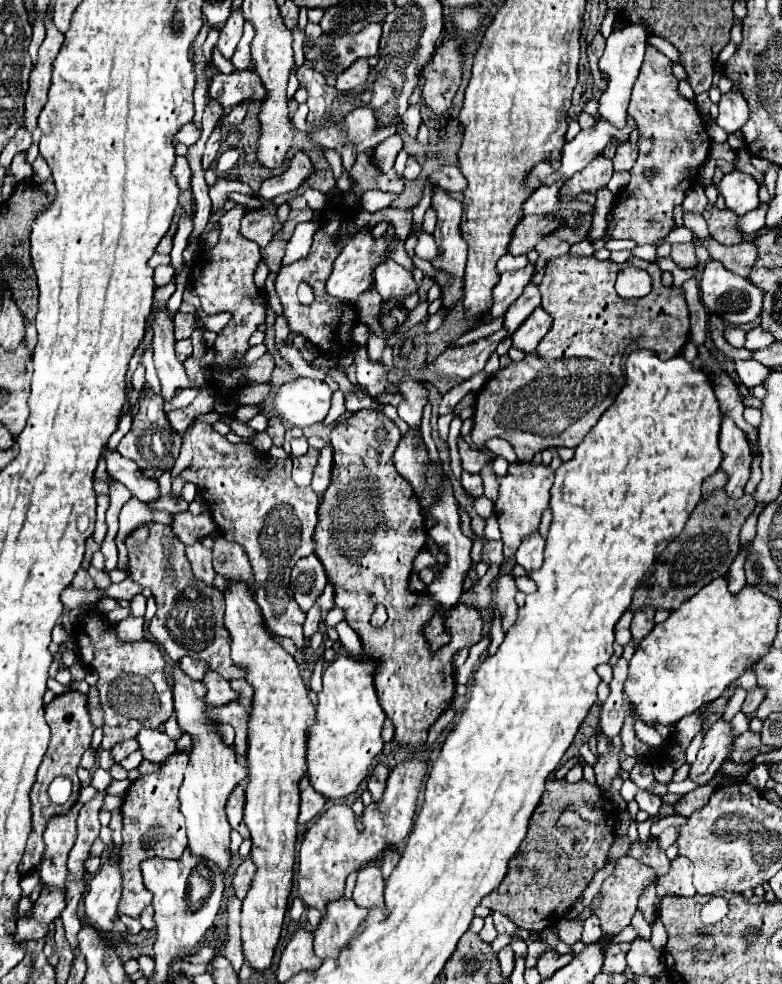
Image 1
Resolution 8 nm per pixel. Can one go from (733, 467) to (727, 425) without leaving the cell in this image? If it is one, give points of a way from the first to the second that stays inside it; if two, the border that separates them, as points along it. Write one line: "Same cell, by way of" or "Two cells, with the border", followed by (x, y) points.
Same cell, by way of (732, 446)

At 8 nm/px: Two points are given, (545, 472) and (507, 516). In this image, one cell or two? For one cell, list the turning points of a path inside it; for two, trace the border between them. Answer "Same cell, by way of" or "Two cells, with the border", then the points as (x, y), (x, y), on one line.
Same cell, by way of (530, 492), (526, 510)

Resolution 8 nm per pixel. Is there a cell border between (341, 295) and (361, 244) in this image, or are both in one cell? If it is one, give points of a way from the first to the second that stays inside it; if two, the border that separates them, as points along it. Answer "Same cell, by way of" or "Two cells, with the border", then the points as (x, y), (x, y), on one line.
Same cell, by way of (360, 262)

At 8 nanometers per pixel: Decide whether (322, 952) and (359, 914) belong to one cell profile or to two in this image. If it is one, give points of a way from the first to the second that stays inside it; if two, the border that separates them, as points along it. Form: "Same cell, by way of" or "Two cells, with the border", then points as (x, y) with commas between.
Same cell, by way of (329, 944)

